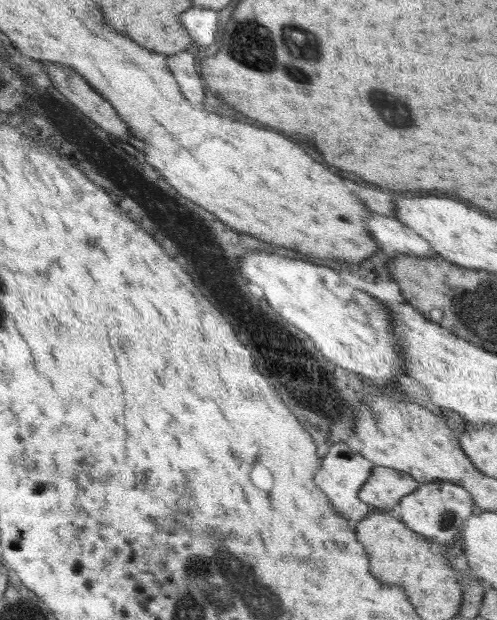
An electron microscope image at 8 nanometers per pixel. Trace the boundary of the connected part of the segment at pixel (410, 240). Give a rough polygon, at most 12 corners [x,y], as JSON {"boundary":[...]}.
{"boundary":[[370,212],[374,242],[392,252],[436,256],[417,232],[395,218]]}

